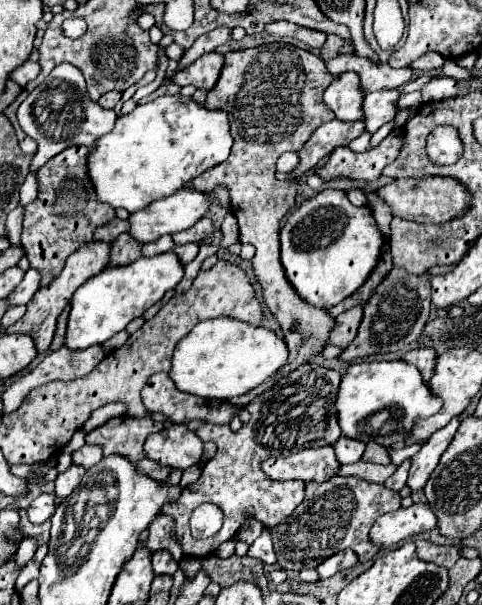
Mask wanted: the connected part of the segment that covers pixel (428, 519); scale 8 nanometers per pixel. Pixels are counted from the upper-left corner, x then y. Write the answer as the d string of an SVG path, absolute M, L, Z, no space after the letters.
M418 502L408 508L400 508L396 512L380 516L370 530L370 538L382 548L390 548L404 538L432 528L436 528L436 514L430 510L428 504Z

